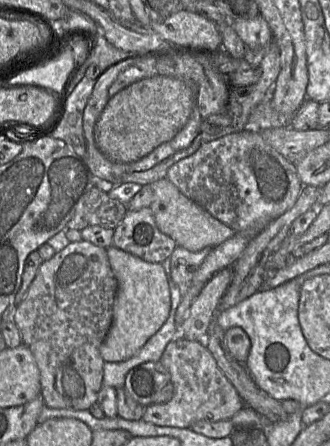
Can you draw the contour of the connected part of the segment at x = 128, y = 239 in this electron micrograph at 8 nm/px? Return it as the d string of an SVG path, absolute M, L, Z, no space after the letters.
M144 207L136 211L127 210L123 220L114 229L112 246L131 253L144 261L162 263L171 257L177 244L174 239L159 230L151 208Z

